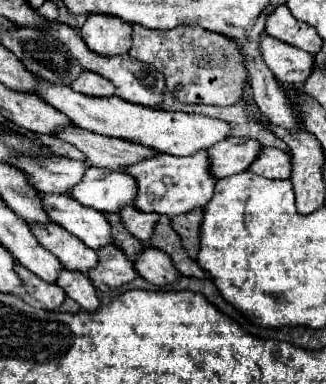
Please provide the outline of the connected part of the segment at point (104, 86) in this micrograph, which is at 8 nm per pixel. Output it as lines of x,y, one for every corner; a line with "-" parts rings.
82,72
82,76
72,84
72,90
84,96
100,96
100,98
114,96
114,84
110,84
110,80
94,72

